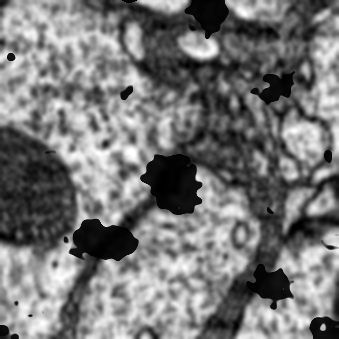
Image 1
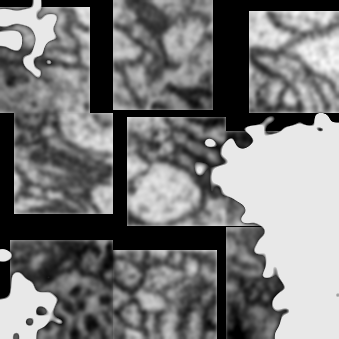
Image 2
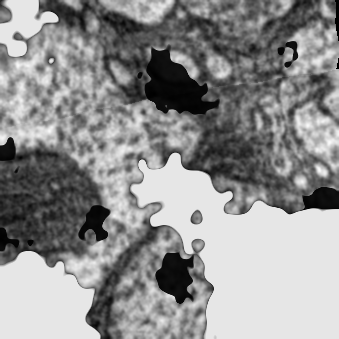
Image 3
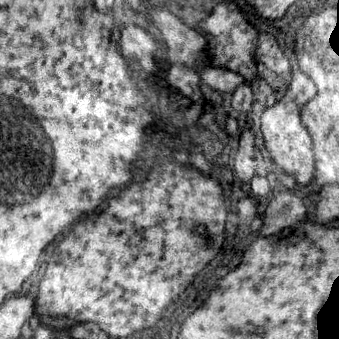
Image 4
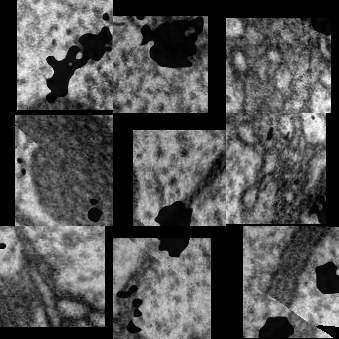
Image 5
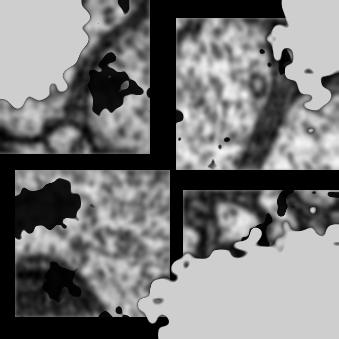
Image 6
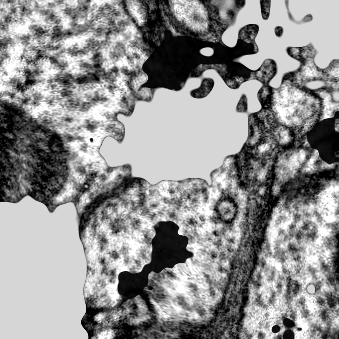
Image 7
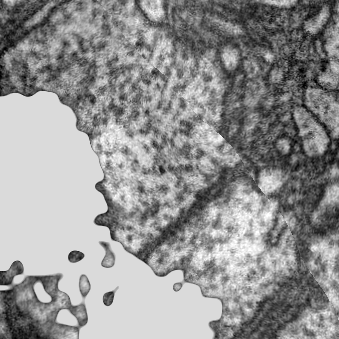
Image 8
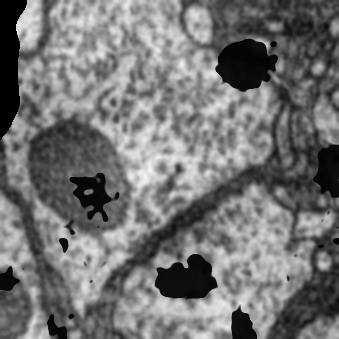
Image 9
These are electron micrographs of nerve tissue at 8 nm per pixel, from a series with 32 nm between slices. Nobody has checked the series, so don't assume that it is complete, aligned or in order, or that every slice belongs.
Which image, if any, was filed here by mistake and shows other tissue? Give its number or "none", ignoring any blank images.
2

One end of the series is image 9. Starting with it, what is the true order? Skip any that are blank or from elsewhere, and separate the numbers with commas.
9, 8, 5, 1, 7, 3, 6, 4

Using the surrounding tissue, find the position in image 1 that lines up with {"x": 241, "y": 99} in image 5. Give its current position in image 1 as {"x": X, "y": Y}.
{"x": 207, "y": 115}

